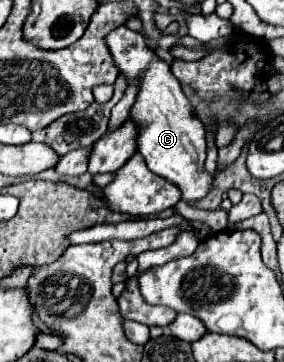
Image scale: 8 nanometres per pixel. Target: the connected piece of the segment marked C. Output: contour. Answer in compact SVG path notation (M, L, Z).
M117 27L107 35L107 45L119 71L127 77L127 83L131 83L135 77L141 77L139 95L131 107L131 117L139 125L137 151L145 157L147 167L155 175L179 187L181 199L185 203L203 199L213 187L213 175L205 171L205 125L195 115L191 101L181 91L179 81L173 77L169 65L147 47L143 35L127 27Z

